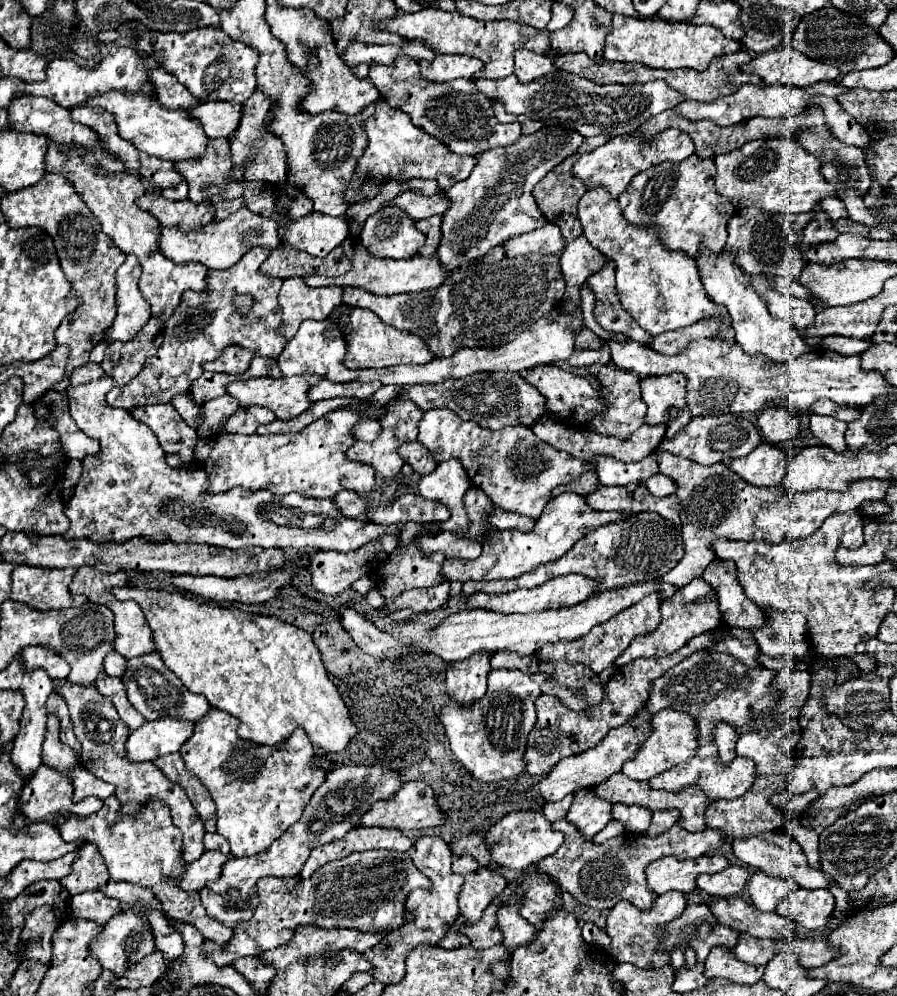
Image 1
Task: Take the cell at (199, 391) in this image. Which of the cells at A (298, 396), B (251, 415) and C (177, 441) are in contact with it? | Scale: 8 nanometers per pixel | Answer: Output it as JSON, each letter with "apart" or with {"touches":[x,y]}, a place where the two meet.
{"A":{"touches":[231,382]},"B":"apart","C":"apart"}

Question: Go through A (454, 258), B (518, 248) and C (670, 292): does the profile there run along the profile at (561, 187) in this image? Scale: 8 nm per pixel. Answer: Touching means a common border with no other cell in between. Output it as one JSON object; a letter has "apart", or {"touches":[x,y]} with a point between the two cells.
{"A":{"touches":[546,174]},"B":{"touches":[559,229]},"C":{"touches":[577,212]}}

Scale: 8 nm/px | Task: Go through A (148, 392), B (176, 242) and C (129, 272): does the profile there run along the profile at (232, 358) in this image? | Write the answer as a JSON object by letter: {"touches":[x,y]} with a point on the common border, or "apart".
{"A":{"touches":[226,347]},"B":"apart","C":"apart"}

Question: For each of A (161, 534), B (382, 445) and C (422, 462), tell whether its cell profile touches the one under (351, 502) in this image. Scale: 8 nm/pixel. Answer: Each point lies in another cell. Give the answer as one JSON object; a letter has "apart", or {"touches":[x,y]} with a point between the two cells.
{"A":{"touches":[342,513]},"B":"apart","C":"apart"}

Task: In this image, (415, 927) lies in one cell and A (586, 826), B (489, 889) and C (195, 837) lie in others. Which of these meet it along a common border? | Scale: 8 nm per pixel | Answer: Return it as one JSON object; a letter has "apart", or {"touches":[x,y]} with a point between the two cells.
{"A":"apart","B":{"touches":[460,887]},"C":"apart"}

